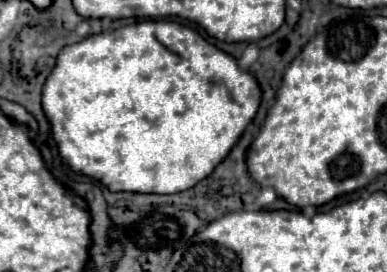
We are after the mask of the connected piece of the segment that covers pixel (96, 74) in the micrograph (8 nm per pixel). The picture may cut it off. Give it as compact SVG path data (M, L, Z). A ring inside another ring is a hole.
M142 21L142 23L134 23L134 25L126 25L120 27L116 31L110 33L100 33L100 35L90 35L80 43L68 45L60 51L56 67L52 69L50 77L44 83L44 93L42 93L42 103L46 103L44 113L52 125L52 133L54 139L58 143L58 151L62 155L62 159L76 171L88 177L94 177L98 181L102 181L110 191L134 191L134 193L180 193L190 189L192 185L196 185L198 181L202 181L204 177L208 177L230 153L230 149L236 145L236 141L240 139L240 135L244 133L246 125L254 119L258 107L260 107L260 85L256 83L256 79L238 67L236 59L224 51L220 51L216 45L208 43L204 37L194 33L194 41L192 43L184 43L184 57L180 53L170 51L166 45L162 45L154 31L156 25L176 25L170 21Z

